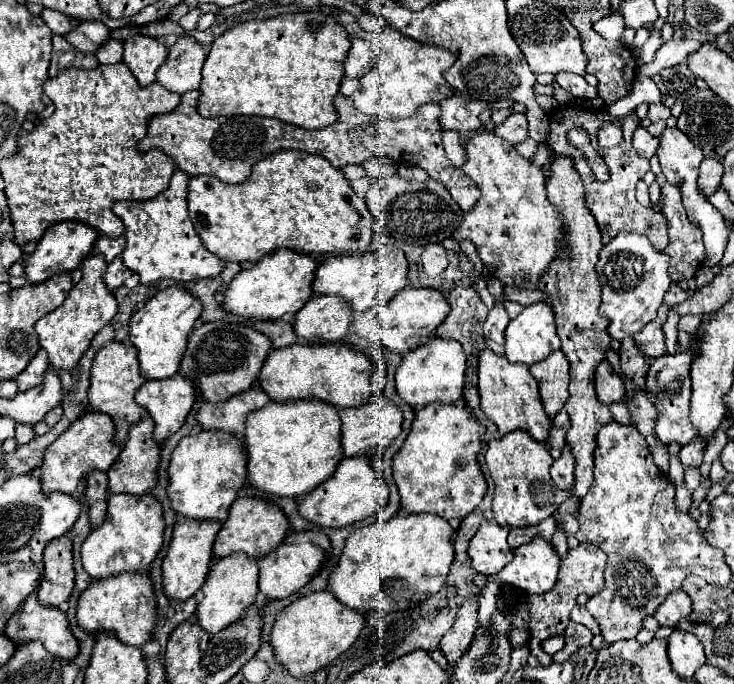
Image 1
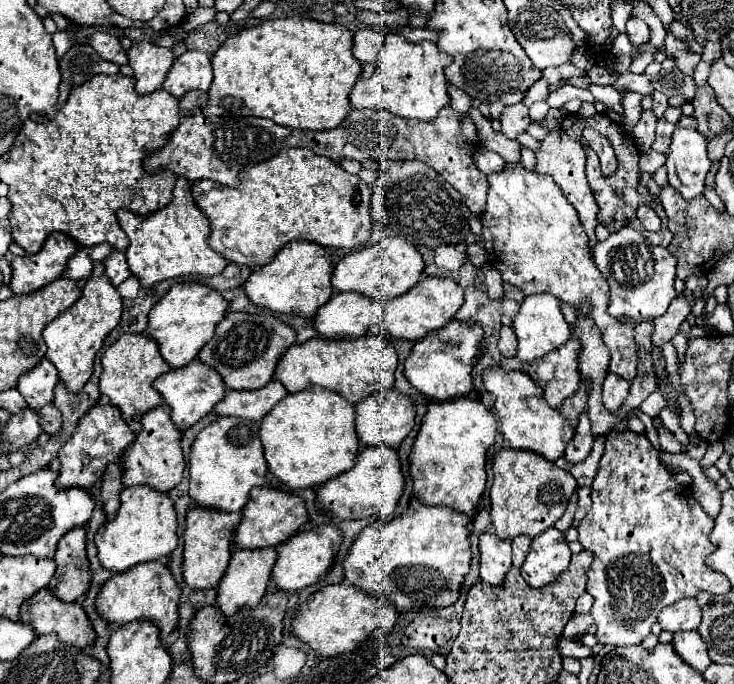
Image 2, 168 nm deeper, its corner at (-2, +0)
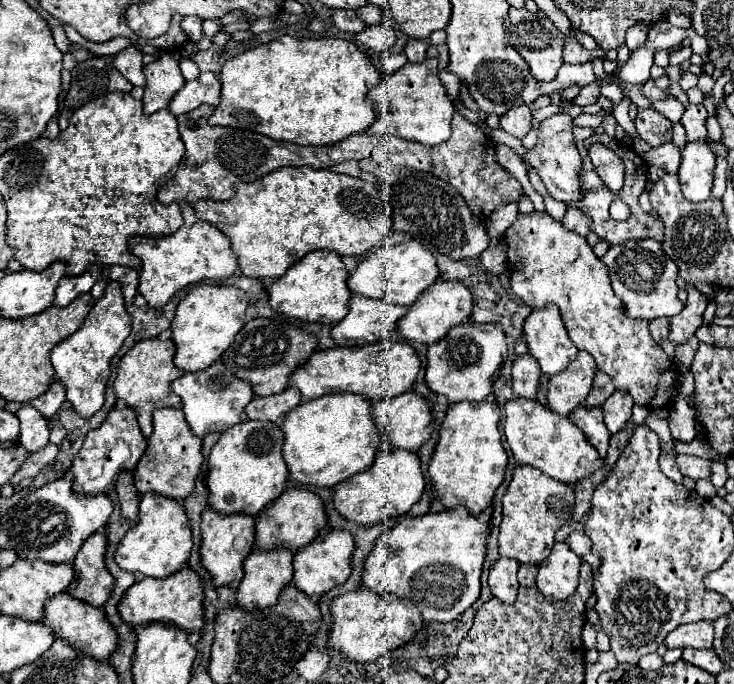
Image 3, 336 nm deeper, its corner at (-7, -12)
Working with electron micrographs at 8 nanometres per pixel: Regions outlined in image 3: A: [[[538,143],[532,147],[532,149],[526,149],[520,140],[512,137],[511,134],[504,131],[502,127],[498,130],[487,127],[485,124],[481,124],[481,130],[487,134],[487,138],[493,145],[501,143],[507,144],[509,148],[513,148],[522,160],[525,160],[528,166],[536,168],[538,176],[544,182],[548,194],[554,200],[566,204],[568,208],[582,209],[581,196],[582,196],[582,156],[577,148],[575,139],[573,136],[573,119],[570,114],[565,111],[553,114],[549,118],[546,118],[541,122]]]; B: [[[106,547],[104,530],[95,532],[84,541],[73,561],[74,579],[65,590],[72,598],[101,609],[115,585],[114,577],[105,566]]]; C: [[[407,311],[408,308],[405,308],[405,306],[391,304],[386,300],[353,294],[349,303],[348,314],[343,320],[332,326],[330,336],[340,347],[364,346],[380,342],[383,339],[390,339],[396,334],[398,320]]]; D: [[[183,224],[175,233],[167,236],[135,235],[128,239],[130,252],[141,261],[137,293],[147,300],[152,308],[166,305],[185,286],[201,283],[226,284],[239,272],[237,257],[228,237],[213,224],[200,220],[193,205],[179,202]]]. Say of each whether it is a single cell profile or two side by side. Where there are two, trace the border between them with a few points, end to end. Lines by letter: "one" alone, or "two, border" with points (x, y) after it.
A: one
B: one
C: one
D: one

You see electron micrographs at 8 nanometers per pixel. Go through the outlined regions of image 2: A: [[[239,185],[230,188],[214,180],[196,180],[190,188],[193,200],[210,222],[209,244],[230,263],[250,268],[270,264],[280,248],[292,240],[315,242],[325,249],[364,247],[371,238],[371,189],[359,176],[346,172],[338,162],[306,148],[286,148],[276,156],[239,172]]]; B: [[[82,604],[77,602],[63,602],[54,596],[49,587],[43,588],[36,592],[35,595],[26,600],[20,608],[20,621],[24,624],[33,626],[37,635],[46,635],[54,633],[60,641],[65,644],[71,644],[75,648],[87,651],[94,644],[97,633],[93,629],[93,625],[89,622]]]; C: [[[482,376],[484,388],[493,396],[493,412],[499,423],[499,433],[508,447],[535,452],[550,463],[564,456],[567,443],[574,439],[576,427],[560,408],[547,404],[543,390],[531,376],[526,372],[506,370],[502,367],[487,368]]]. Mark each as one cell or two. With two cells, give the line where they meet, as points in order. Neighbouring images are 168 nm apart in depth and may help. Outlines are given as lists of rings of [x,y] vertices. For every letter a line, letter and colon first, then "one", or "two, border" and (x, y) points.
A: one
B: one
C: one

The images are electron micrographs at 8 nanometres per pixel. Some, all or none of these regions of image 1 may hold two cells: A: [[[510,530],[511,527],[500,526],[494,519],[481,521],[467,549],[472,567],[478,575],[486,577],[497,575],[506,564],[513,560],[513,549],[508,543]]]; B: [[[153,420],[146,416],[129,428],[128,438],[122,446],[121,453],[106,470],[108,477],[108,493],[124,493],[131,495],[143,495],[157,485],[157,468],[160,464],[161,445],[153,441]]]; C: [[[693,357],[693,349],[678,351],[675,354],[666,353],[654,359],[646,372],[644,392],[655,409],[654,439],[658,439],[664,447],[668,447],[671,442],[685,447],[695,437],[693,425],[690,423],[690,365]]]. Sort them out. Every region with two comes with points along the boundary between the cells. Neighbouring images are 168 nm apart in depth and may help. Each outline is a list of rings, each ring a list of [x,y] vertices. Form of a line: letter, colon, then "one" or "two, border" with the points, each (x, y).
A: one
B: one
C: one

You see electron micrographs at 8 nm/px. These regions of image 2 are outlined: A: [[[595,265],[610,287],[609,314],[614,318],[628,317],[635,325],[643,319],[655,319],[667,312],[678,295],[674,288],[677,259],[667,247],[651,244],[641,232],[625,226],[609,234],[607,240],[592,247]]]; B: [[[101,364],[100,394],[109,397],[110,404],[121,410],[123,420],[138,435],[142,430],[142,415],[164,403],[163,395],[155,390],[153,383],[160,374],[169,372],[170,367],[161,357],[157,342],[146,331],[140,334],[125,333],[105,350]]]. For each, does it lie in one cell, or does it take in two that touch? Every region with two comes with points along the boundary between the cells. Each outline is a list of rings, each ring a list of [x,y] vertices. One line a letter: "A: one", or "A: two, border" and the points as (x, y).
A: one
B: one

